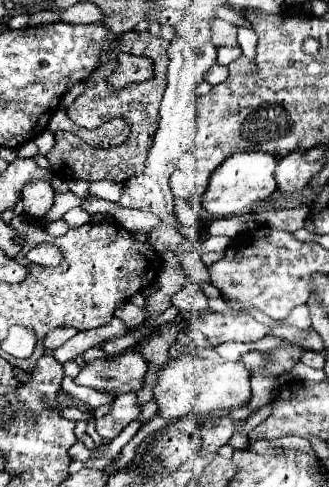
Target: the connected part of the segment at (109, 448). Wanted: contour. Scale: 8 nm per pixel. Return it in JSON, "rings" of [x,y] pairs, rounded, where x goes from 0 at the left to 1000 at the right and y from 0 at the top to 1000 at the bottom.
{"rings":[[[426,862],[395,867],[395,871],[365,887],[365,895],[353,895],[340,908],[328,908],[328,912],[310,916],[316,940],[340,940],[340,936],[353,936],[353,932],[395,908],[395,899],[401,899],[426,879],[432,879],[432,867],[426,867]]]}

